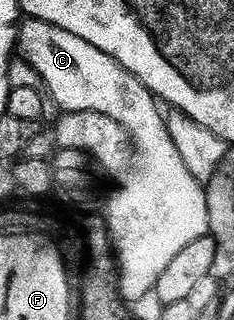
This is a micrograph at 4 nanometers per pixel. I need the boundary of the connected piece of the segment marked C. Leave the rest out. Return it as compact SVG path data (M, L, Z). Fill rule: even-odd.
M31 19L24 25L23 36L19 39L19 51L27 58L24 59L26 66L39 75L50 102L52 99L59 106L60 112L96 111L105 113L105 117L113 117L113 121L117 121L117 125L121 125L125 129L137 160L122 176L122 178L124 177L123 187L117 188L112 193L111 200L107 203L107 211L105 210L105 218L117 264L120 296L127 301L144 296L146 292L154 288L161 269L165 269L165 265L169 265L171 258L183 246L189 245L189 241L193 241L193 237L208 234L207 193L204 184L195 179L193 173L189 173L189 169L185 169L185 161L181 157L181 153L177 153L177 145L173 145L173 137L169 137L164 112L162 110L159 112L160 104L152 95L151 90L145 85L141 85L141 81L137 77L133 77L133 73L125 70L112 55L101 53L101 49L97 49L93 45L89 45L89 41L77 37L77 33L69 33L65 29L55 27L40 19Z

